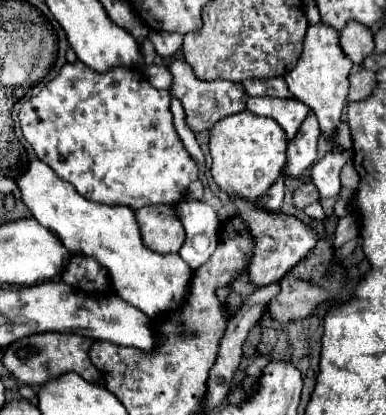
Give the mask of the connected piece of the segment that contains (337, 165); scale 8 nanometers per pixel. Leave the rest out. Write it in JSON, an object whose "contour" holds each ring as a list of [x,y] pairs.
{"contour":[[[330,152],[326,154],[320,162],[316,162],[312,166],[312,180],[314,186],[318,186],[318,194],[320,200],[328,200],[328,198],[336,198],[342,190],[340,184],[340,170],[344,164],[350,162],[348,154],[338,154],[338,152]]]}

